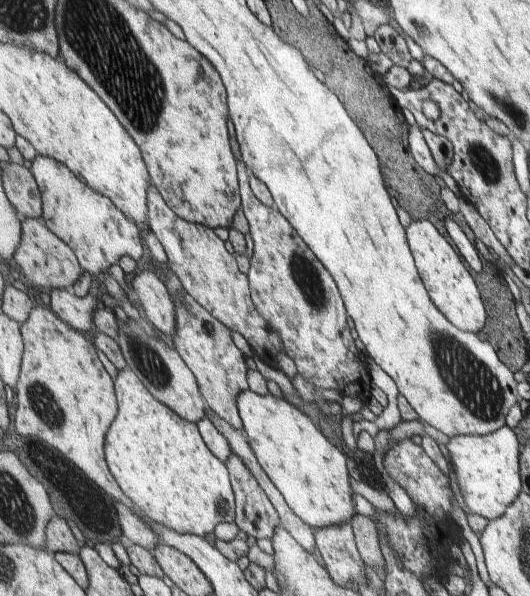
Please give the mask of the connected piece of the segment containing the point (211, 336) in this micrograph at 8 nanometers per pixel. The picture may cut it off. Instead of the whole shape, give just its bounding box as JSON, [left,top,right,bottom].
[170,291,250,428]

